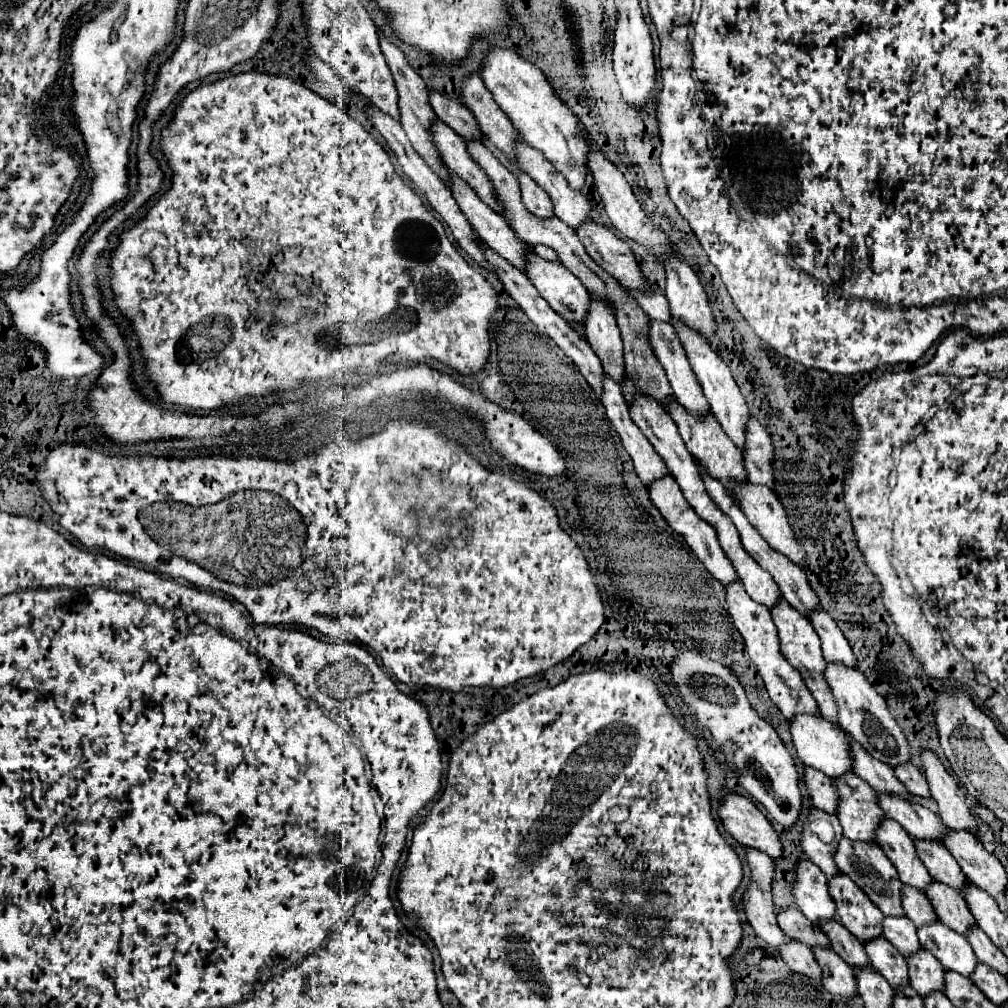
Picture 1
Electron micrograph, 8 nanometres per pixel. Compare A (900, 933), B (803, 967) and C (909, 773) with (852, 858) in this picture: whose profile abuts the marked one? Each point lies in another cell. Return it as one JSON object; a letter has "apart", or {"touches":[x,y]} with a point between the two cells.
{"A":{"touches":[894,916]},"B":"apart","C":"apart"}

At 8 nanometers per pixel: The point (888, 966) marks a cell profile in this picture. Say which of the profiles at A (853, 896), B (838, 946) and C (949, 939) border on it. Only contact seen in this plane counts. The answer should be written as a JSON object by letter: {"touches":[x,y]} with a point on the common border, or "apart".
{"A":{"touches":[873,939]},"B":{"touches":[867,954]},"C":"apart"}

